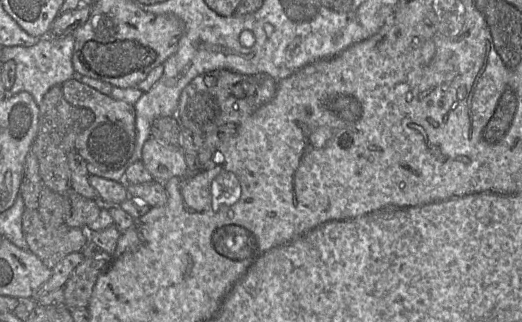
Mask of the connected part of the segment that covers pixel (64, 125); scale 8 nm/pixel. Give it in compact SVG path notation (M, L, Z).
M61 85L49 89L38 108L38 130L31 150L37 157L44 187L64 195L70 188L68 153L75 148L78 135L93 122L94 114L87 108L68 103L64 98Z

